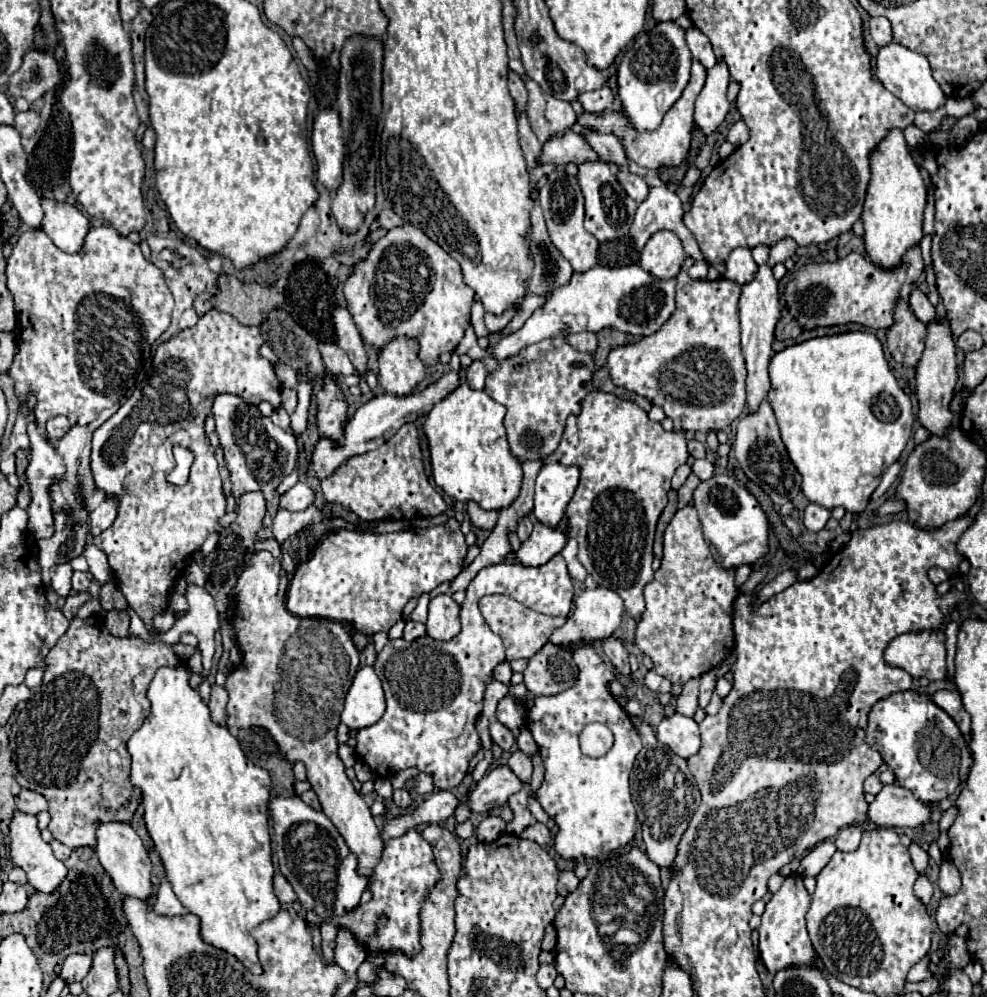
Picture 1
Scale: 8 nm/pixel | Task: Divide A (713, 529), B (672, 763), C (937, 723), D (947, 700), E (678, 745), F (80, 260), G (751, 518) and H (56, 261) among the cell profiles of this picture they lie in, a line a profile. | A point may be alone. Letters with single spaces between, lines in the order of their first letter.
A G
B
C
D
E
F H

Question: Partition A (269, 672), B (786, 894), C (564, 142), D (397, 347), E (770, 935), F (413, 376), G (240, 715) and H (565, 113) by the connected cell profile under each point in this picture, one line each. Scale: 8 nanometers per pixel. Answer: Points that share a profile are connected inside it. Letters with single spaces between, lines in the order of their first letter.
A G
B E
C
D F
H

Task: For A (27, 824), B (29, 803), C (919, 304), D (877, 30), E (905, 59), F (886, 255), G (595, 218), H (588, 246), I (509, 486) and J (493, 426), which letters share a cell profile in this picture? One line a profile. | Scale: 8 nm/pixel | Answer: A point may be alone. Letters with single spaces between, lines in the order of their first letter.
A
B
C
D
E
F
G
H
I J

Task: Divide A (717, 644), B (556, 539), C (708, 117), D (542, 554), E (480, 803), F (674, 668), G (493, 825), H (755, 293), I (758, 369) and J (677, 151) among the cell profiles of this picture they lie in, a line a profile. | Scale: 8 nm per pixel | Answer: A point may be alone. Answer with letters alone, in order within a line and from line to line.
A F
B D
C
E
G
H I
J

